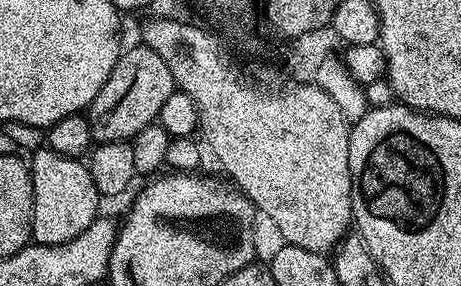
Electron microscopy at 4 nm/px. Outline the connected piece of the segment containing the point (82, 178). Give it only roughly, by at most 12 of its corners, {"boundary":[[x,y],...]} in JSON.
{"boundary":[[29,159],[31,238],[73,241],[100,214],[86,162]]}

